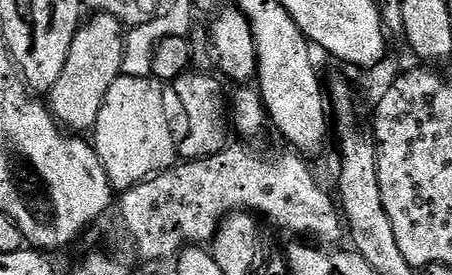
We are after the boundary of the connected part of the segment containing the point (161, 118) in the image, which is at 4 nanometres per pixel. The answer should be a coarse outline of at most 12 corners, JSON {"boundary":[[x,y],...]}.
{"boundary":[[121,75],[93,147],[112,189],[175,167],[164,85]]}

